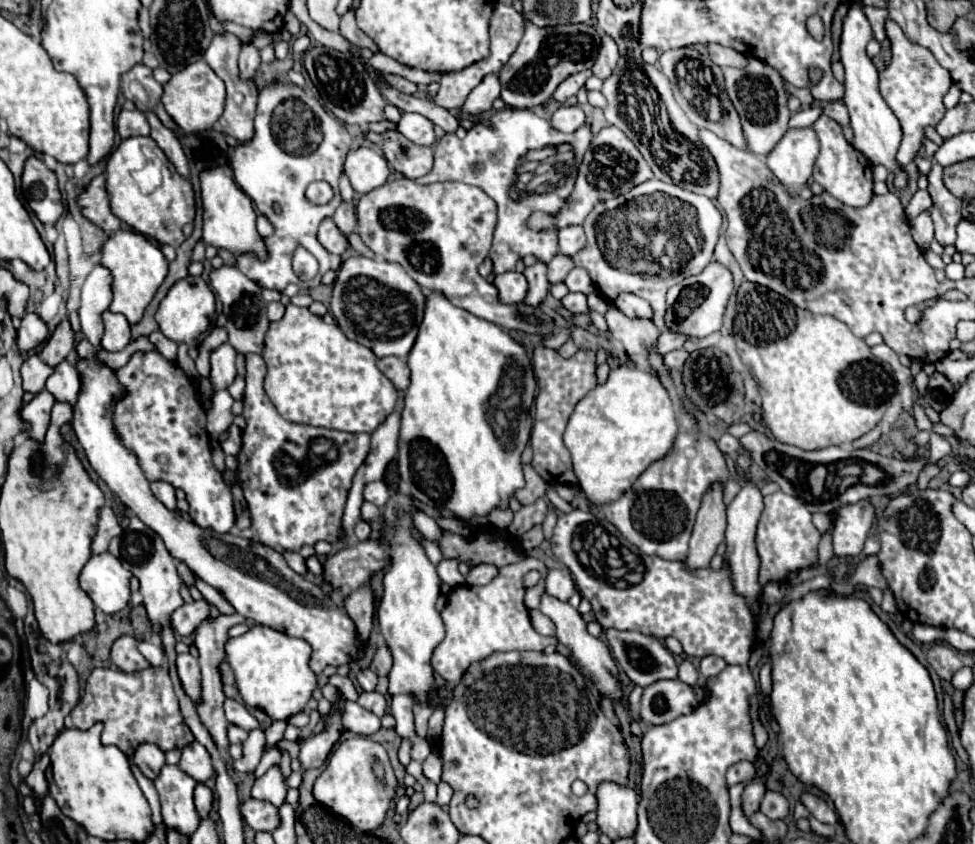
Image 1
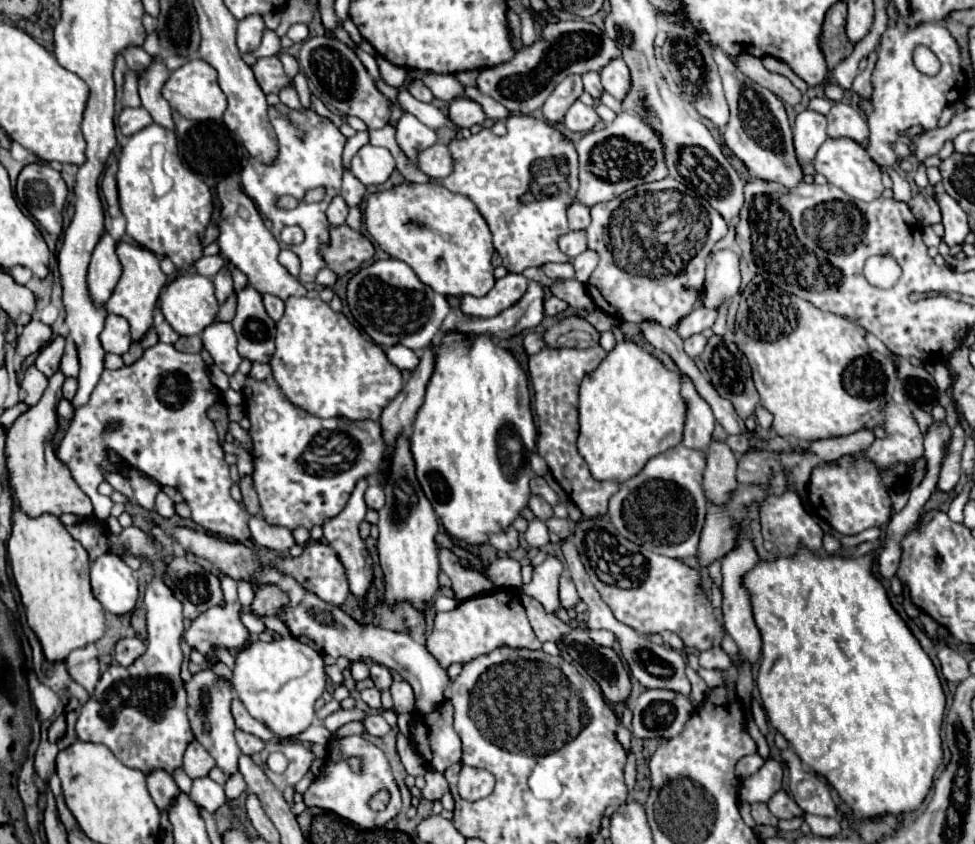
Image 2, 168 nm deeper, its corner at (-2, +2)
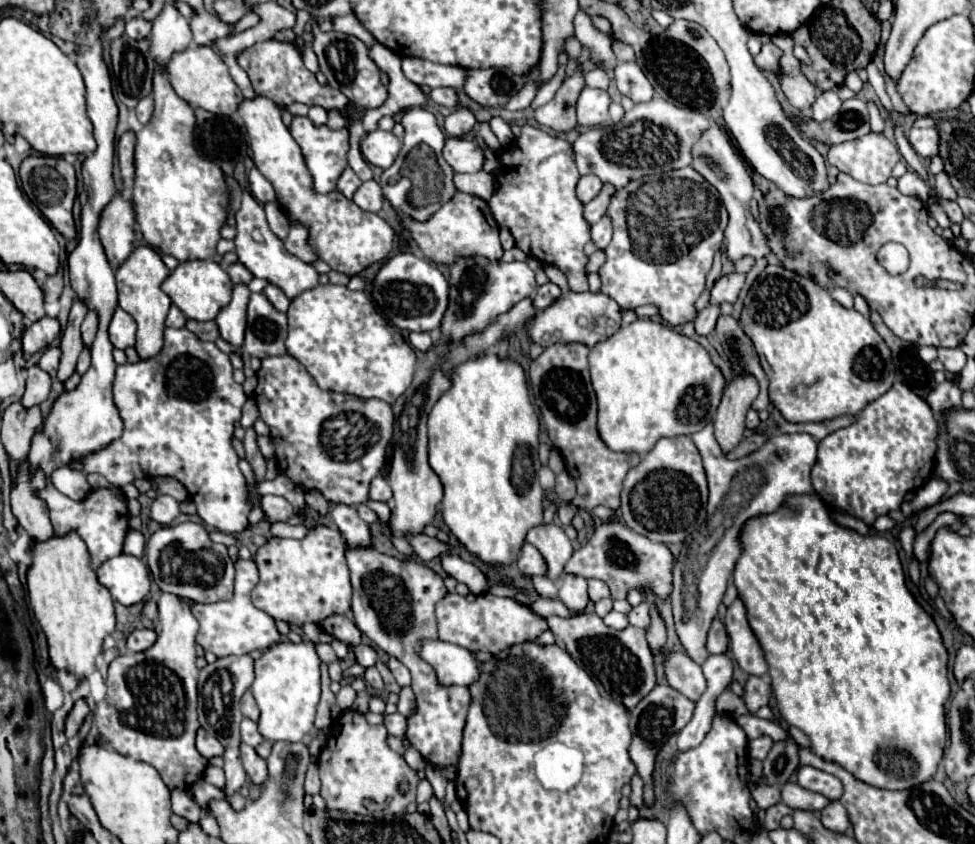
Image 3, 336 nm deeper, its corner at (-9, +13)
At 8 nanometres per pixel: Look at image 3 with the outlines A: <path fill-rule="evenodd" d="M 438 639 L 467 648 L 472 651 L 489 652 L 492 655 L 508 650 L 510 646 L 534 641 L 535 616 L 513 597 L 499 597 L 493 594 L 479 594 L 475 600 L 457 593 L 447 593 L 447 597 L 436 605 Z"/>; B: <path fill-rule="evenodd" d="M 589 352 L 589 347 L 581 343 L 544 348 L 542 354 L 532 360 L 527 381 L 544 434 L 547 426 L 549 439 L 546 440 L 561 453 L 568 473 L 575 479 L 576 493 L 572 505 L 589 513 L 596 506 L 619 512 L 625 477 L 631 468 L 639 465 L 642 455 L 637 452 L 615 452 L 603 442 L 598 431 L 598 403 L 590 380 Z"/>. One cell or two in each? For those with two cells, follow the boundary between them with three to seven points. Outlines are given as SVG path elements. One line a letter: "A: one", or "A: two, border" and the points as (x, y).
A: one
B: one

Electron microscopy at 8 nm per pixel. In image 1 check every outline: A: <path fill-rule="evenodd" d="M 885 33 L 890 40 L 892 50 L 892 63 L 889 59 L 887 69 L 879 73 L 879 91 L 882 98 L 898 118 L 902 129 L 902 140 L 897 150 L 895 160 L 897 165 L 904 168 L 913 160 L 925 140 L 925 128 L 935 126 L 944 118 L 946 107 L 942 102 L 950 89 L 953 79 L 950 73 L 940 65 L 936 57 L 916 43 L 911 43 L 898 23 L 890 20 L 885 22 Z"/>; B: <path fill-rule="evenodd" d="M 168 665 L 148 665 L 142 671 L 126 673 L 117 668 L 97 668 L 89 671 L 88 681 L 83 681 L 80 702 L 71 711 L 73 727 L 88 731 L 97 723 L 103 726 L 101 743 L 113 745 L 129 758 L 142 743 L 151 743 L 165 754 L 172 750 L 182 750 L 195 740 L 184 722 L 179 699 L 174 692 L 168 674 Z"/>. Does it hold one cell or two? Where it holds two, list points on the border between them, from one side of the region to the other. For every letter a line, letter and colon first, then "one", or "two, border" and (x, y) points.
A: one
B: one

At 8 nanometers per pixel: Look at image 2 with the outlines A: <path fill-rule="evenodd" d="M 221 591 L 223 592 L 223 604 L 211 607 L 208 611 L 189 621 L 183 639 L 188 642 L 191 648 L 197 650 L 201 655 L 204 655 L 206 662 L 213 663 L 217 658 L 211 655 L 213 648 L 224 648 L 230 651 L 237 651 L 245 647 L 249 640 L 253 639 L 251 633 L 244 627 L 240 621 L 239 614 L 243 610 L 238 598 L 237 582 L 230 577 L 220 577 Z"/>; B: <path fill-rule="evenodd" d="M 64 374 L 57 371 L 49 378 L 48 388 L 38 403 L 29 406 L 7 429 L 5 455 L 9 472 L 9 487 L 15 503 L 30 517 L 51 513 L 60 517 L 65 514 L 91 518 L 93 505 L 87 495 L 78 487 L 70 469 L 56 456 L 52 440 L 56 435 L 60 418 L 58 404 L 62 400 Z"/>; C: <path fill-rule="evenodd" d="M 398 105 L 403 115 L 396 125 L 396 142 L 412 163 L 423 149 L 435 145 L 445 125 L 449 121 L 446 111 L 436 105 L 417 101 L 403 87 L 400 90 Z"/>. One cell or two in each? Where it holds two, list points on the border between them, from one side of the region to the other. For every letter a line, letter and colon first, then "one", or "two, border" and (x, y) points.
A: one
B: one
C: two, border (404, 112), (413, 114), (437, 132)

